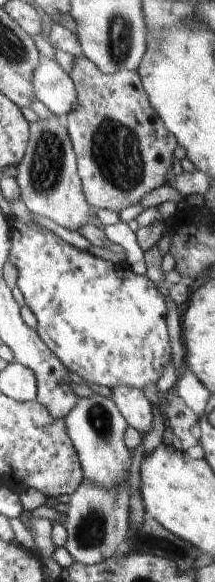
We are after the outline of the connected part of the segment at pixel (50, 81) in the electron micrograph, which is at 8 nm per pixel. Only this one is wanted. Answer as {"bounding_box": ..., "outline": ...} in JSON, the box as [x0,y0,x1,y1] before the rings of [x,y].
{"bounding_box":[33,56,77,120],"outline":[[[40,56],[33,71],[33,89],[35,98],[62,120],[77,105],[73,80],[63,71],[57,60]]]}

